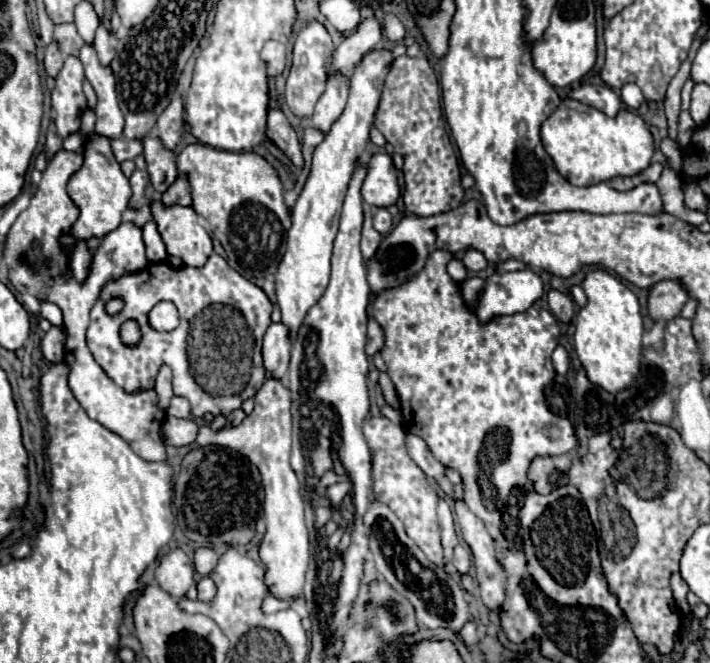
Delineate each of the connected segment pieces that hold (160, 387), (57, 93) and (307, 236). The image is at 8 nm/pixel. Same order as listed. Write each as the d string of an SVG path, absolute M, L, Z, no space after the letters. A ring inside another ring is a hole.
M161 367L159 375L157 375L157 383L155 383L155 393L157 393L157 407L167 411L171 405L171 397L173 397L169 367Z
M67 57L63 69L55 77L55 89L51 91L51 103L55 109L57 133L65 139L75 133L81 123L81 115L87 109L83 95L83 65L77 57Z
M371 51L363 57L363 61L355 67L353 79L349 81L349 101L347 107L333 123L329 135L325 135L323 143L315 149L313 165L309 179L291 211L293 225L287 233L287 251L279 263L279 271L275 275L275 287L277 287L277 303L281 307L281 321L291 329L291 337L297 335L297 329L303 323L305 313L317 299L321 297L321 291L325 291L329 283L329 259L333 249L333 239L339 229L339 215L343 197L349 185L349 179L355 169L355 161L363 155L365 143L369 139L369 127L375 121L375 111L381 97L381 87L385 81L385 75L391 67L391 53Z

